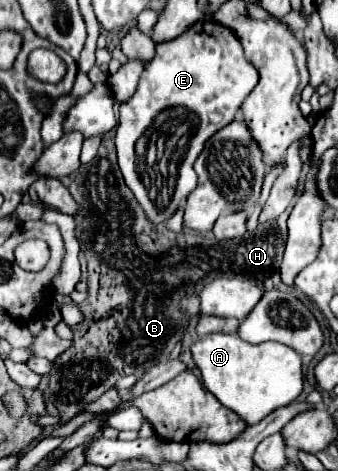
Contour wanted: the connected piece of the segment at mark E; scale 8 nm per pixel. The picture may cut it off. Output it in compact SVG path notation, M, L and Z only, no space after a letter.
M197 22L181 38L157 44L155 58L145 66L135 96L119 108L119 124L115 136L119 168L125 184L131 188L153 226L167 222L177 212L181 202L187 200L189 192L197 186L197 174L193 170L195 158L201 154L205 142L209 136L213 136L213 132L219 132L225 128L225 124L235 120L243 100L251 94L257 82L259 74L245 60L241 42L229 28L217 22Z

